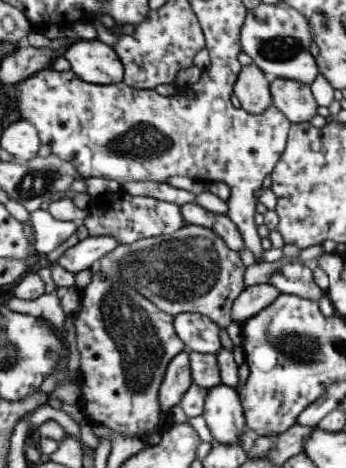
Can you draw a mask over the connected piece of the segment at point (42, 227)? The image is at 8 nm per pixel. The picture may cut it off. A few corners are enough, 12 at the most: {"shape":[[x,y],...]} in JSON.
{"shape":[[47,211],[28,213],[32,253],[48,254],[76,232],[77,223]]}

